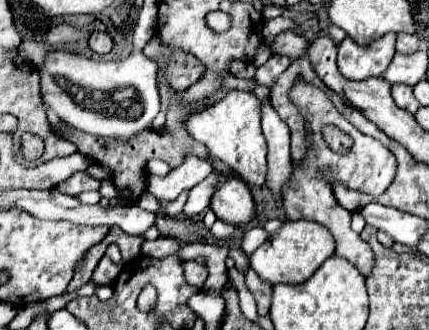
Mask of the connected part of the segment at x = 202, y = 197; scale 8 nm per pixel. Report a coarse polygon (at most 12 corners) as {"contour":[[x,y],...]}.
{"contour":[[217,175],[189,191],[183,215],[193,218],[209,207]]}

